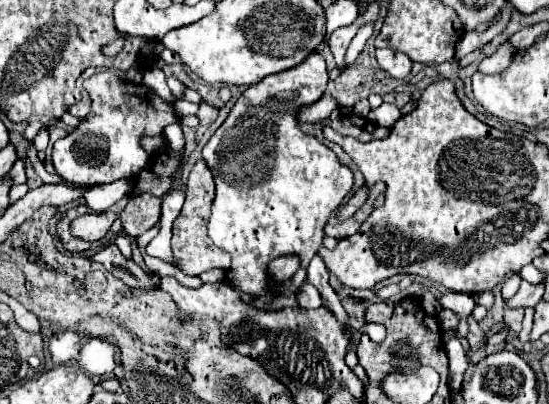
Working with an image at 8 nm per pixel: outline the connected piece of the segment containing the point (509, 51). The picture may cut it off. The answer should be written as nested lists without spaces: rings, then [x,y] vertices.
[[[505,42],[493,55],[486,57],[479,63],[479,69],[477,71],[481,71],[481,73],[499,73],[499,71],[503,71],[505,67],[509,66],[515,53],[516,48]]]

